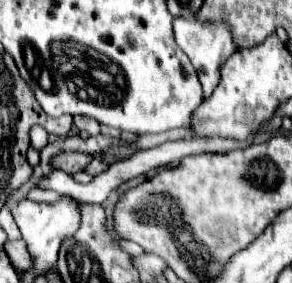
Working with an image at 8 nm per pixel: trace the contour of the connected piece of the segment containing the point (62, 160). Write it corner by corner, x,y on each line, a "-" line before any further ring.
59,153
51,159
51,167
53,169
59,169
59,171
65,171
67,175
73,175
77,171
83,171
87,167
87,163
91,161
89,155
83,155
83,153

